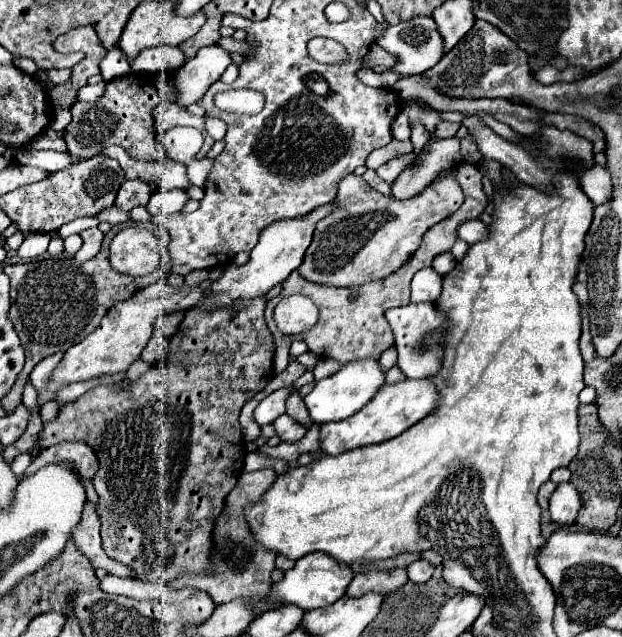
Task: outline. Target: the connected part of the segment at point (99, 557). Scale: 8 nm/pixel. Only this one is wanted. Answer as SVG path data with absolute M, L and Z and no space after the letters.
M86 502L84 518L80 520L80 526L76 526L74 544L90 560L92 568L104 568L114 576L132 578L134 570L130 566L106 556L106 552L102 548L102 538L100 538L100 518L98 518L96 510L90 506L90 502Z

